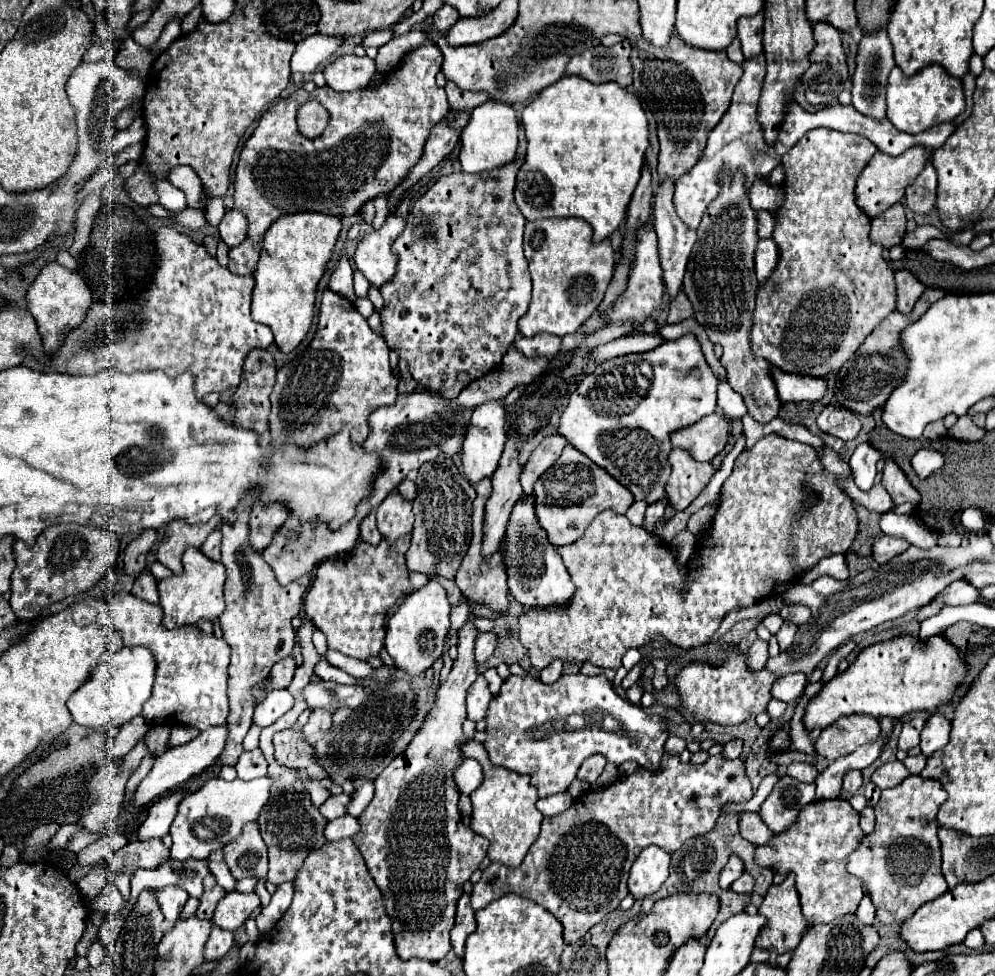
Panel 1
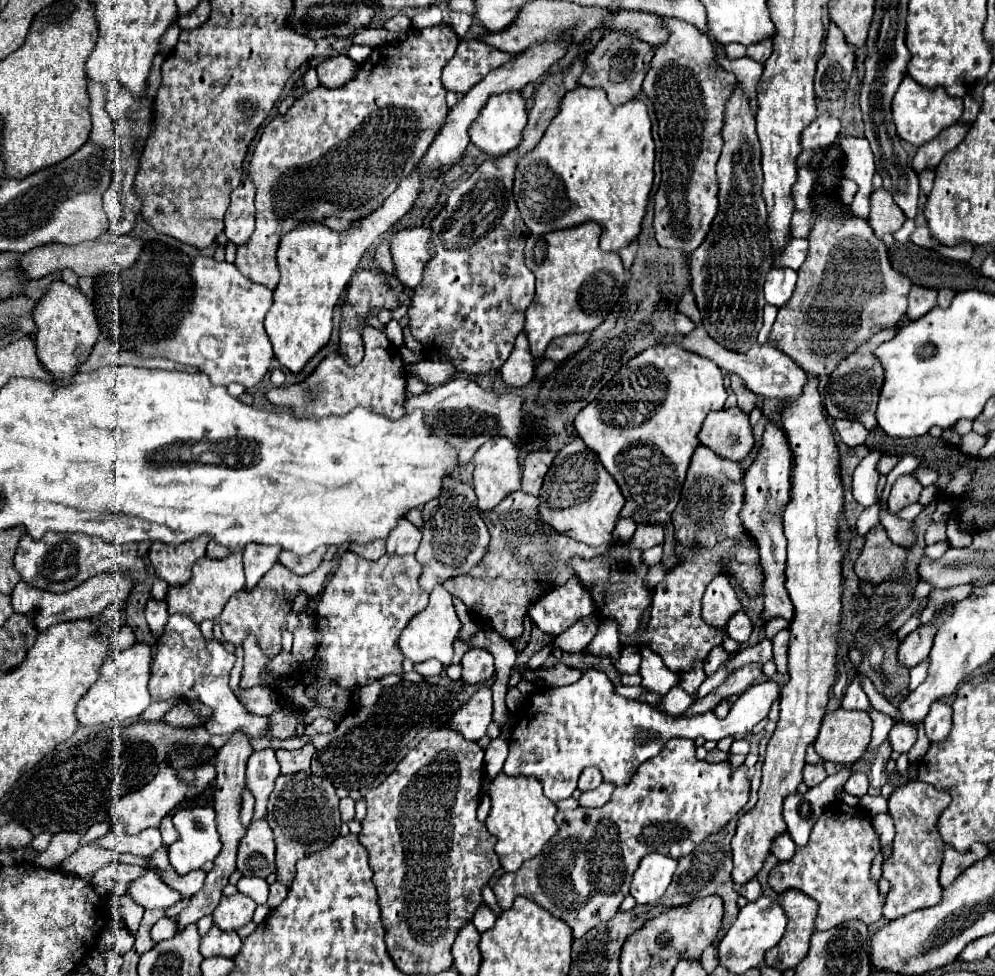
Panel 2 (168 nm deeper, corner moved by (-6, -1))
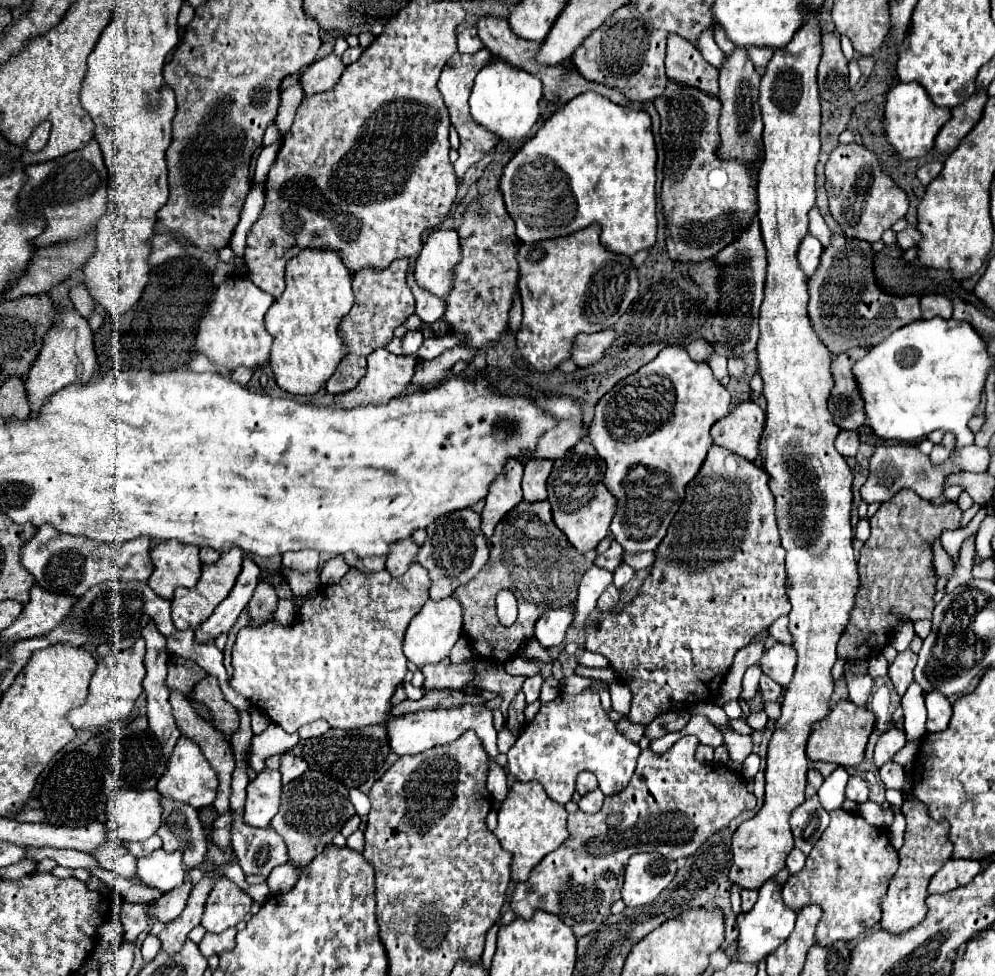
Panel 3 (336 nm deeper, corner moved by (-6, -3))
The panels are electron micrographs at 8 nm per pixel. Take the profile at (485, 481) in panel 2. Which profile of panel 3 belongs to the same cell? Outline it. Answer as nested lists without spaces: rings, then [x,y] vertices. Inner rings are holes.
[[[513,460],[513,462],[507,462],[505,474],[501,474],[501,478],[497,478],[489,488],[489,494],[485,498],[485,506],[481,512],[481,530],[485,538],[491,538],[497,522],[523,500],[521,478],[523,478],[523,466],[517,460]]]

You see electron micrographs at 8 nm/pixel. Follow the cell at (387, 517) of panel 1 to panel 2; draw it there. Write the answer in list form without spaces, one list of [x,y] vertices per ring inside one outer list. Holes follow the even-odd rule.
[[[407,518],[399,520],[397,528],[393,528],[393,532],[389,532],[387,536],[387,554],[397,554],[397,556],[415,554],[419,542],[421,542],[421,530]]]

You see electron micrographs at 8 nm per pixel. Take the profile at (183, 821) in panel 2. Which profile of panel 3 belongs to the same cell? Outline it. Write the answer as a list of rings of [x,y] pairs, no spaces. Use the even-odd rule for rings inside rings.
[[[155,850],[149,856],[137,858],[137,874],[135,878],[155,890],[167,892],[173,886],[183,882],[183,862],[181,852],[165,852]]]

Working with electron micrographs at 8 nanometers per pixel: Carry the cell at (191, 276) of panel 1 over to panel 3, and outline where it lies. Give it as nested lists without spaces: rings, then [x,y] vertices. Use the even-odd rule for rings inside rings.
[[[233,276],[225,280],[219,286],[209,312],[199,324],[197,350],[205,352],[209,360],[229,370],[235,370],[237,366],[247,366],[251,370],[263,368],[265,364],[269,364],[269,348],[271,348],[271,336],[265,330],[263,318],[273,302],[275,298],[257,288],[249,278]]]

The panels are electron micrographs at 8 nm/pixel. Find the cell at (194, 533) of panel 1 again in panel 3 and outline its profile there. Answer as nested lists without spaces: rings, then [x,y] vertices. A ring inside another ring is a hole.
[[[159,542],[153,550],[151,550],[151,560],[153,560],[153,574],[147,580],[147,584],[151,586],[151,590],[165,598],[165,600],[173,600],[173,592],[175,588],[183,586],[183,588],[193,588],[199,580],[201,574],[201,560],[199,560],[199,548],[197,546],[189,546],[189,544],[181,544],[181,542]]]

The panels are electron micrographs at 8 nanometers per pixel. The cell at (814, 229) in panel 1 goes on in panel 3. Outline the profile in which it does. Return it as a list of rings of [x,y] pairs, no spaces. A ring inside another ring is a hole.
[[[835,236],[833,244],[825,248],[817,272],[809,278],[809,318],[821,342],[833,352],[841,354],[855,346],[875,346],[893,330],[921,320],[919,298],[889,296],[873,278],[873,250],[869,242]]]

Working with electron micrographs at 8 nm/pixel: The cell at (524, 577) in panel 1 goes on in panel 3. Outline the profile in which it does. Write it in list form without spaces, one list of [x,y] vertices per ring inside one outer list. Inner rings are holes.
[[[559,608],[545,612],[535,624],[535,638],[543,648],[559,646],[565,640],[565,632],[573,620],[571,608]]]

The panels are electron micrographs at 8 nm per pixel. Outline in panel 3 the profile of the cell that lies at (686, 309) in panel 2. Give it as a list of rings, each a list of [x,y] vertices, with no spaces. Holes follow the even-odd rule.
[[[714,352],[711,355],[711,358],[709,358],[708,364],[717,380],[720,381],[721,379],[729,375],[727,369],[727,357],[719,356],[718,353]]]

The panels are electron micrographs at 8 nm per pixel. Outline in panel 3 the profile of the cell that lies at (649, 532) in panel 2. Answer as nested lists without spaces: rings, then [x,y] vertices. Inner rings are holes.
[[[643,552],[643,554],[637,554],[637,556],[623,556],[623,562],[629,564],[633,570],[643,570],[643,568],[649,568],[653,564],[653,558],[655,554],[653,552]]]

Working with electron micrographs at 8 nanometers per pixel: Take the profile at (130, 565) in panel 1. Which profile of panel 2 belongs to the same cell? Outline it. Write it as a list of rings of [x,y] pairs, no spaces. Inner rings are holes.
[[[99,574],[65,594],[51,594],[45,590],[31,588],[25,582],[19,582],[11,594],[11,604],[13,604],[13,610],[19,614],[35,614],[35,626],[43,632],[45,628],[49,628],[51,624],[57,624],[57,622],[77,620],[77,618],[93,618],[93,616],[101,614],[109,604],[113,604],[117,600],[127,600],[133,586],[135,586],[135,582],[129,576],[121,578],[115,574]]]

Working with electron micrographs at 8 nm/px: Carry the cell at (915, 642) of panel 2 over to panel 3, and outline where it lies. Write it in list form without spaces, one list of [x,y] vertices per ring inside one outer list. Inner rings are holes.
[[[905,650],[905,652],[897,654],[895,662],[889,666],[889,678],[899,696],[903,696],[905,690],[909,688],[909,684],[913,682],[915,664],[917,664],[917,656],[911,650]]]

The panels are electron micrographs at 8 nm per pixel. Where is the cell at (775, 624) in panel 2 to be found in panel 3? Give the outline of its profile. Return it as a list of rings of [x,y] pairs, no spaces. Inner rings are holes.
[[[787,616],[777,618],[777,620],[771,624],[769,634],[771,634],[777,642],[791,644],[791,642],[793,642],[793,636],[791,636],[791,632],[789,632],[789,620],[787,620]]]

